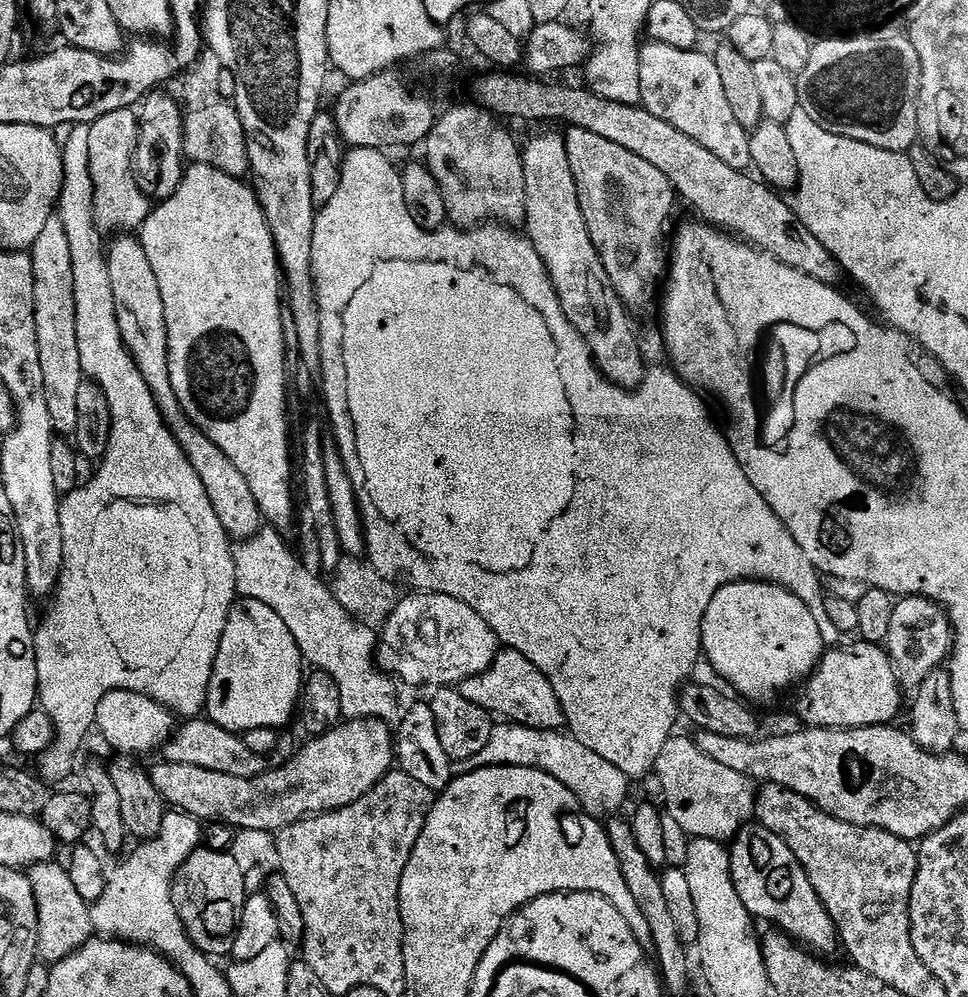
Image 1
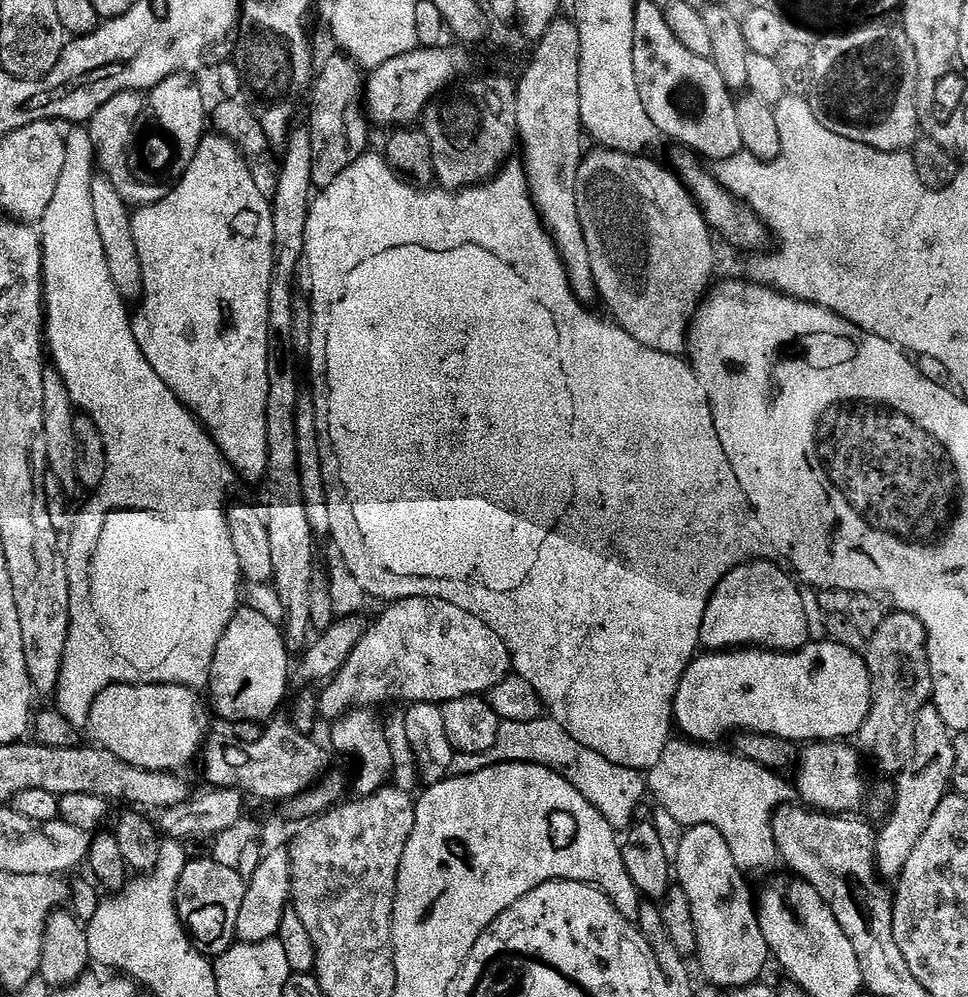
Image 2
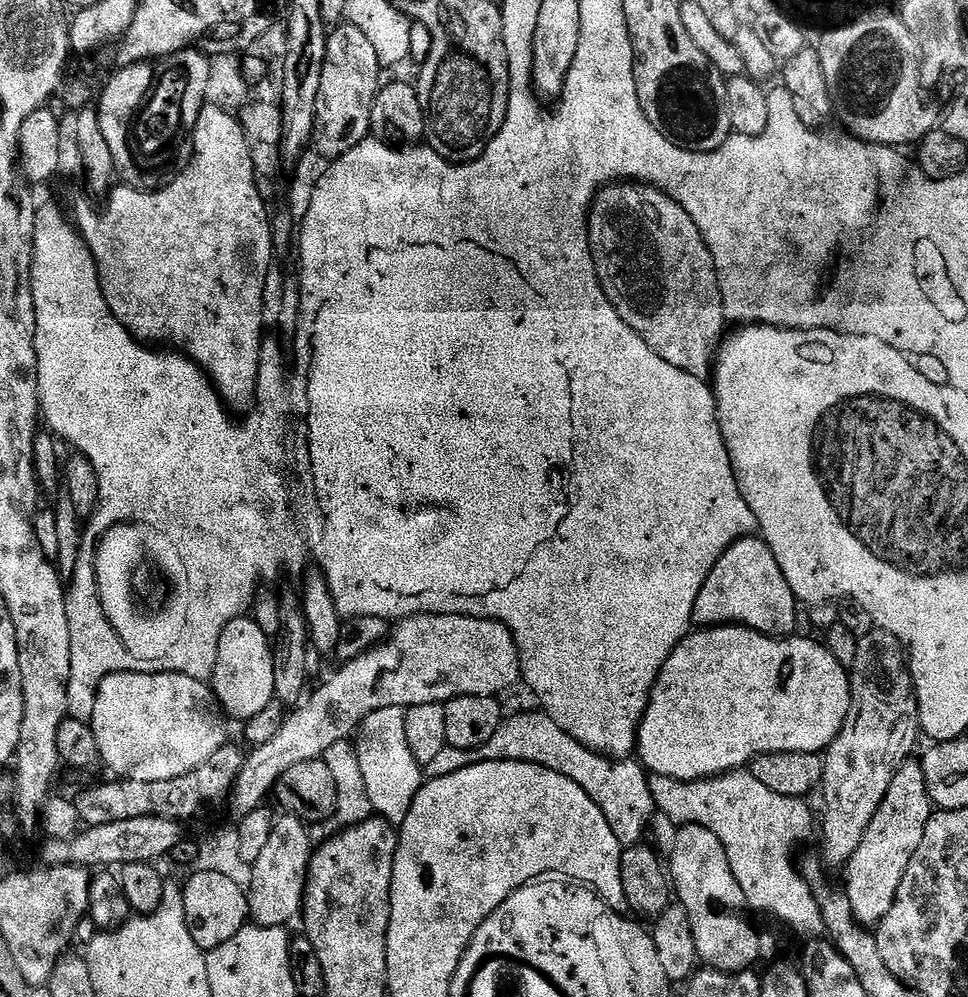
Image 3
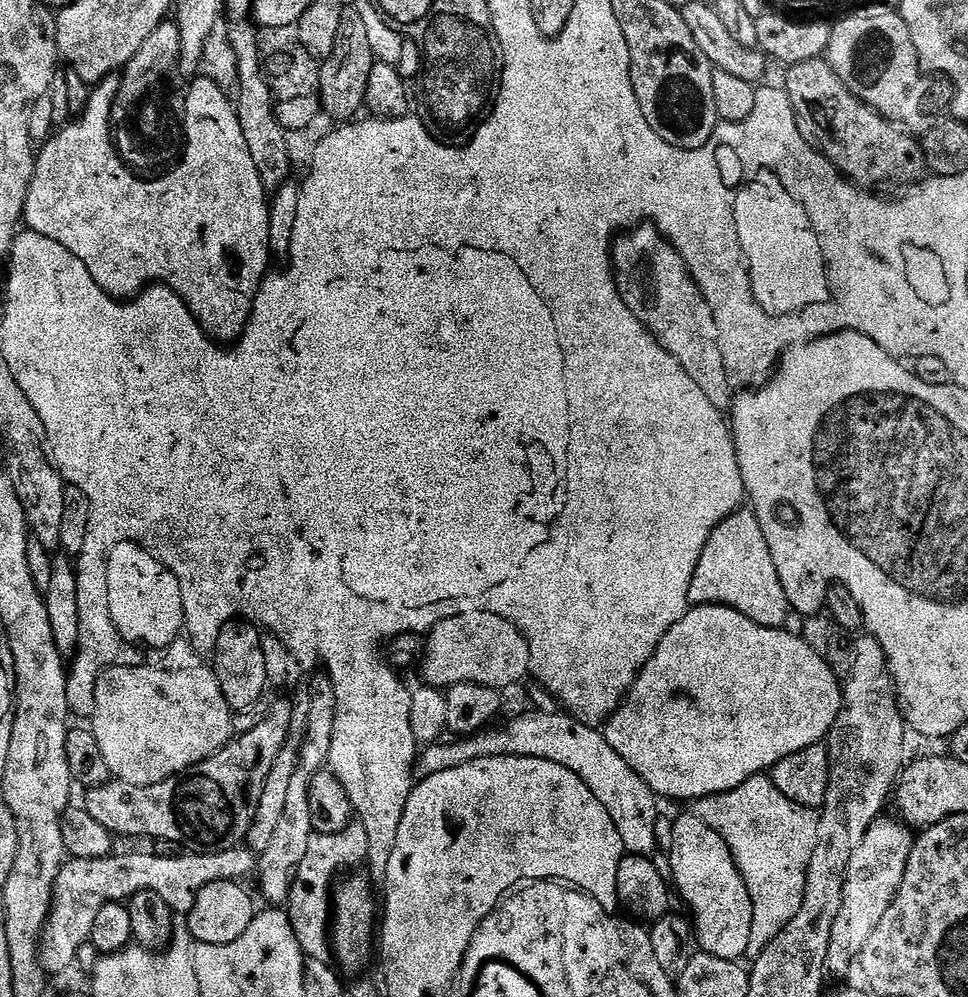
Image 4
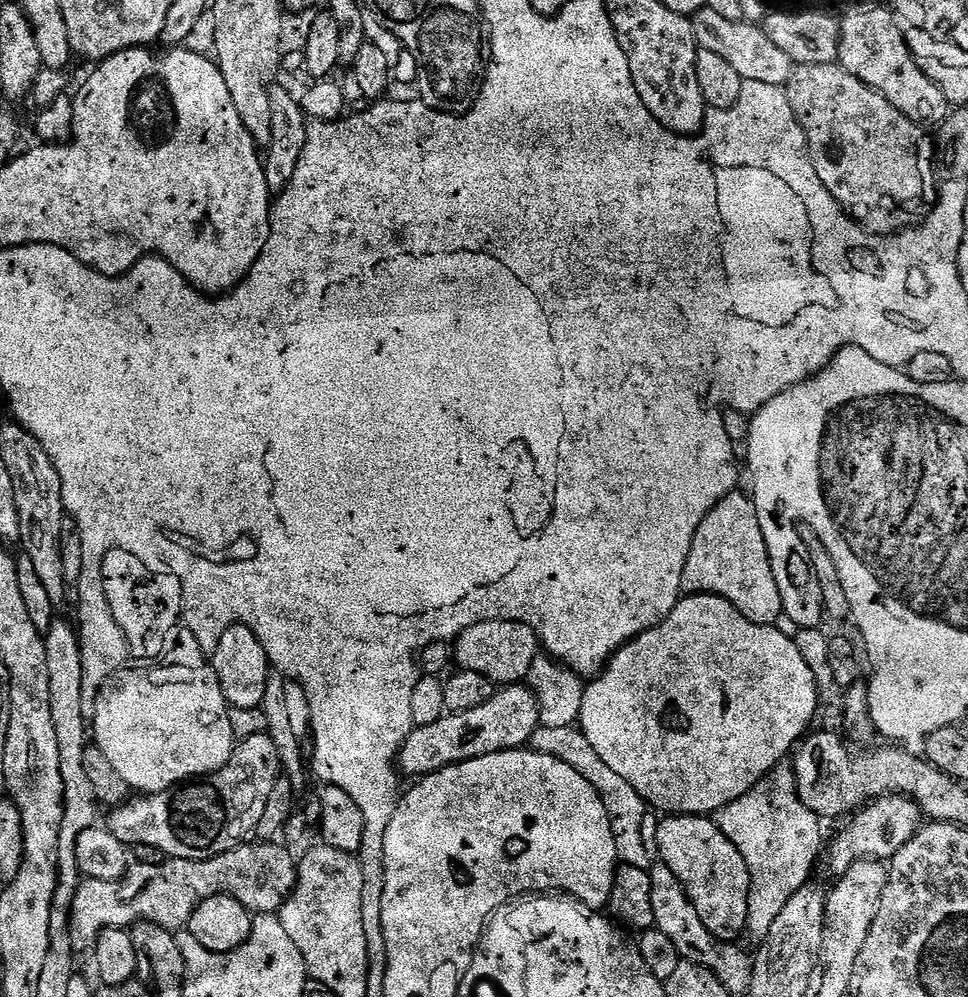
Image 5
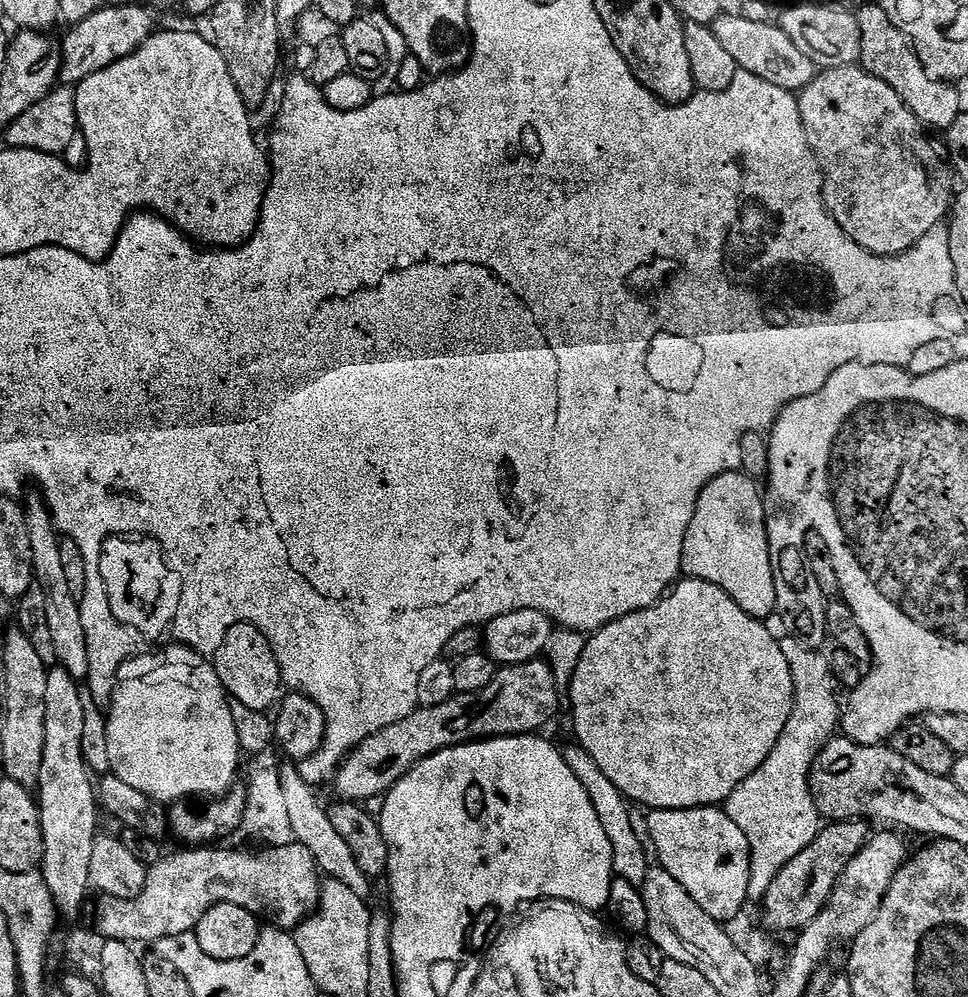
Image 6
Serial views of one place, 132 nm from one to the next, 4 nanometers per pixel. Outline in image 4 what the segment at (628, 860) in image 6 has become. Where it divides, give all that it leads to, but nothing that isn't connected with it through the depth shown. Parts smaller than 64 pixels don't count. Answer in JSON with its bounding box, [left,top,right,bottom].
[412,710,658,857]

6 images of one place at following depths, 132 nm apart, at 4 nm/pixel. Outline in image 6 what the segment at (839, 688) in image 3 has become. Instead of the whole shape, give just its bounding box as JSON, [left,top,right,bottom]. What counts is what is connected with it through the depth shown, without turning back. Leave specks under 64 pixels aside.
[566,578,794,810]

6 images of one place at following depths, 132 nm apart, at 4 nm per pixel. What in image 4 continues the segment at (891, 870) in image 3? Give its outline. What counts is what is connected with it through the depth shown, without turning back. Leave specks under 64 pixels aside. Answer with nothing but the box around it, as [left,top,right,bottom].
[826,818,914,973]

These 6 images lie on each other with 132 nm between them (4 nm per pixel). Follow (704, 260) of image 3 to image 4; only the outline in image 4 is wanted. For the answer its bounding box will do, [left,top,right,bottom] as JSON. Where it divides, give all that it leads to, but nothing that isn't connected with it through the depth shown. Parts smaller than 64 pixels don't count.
[612,222,734,413]

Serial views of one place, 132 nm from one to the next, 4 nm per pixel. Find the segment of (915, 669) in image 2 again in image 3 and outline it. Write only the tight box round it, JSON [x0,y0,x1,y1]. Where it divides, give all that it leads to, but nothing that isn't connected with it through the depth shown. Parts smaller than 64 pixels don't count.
[822,648,922,869]

